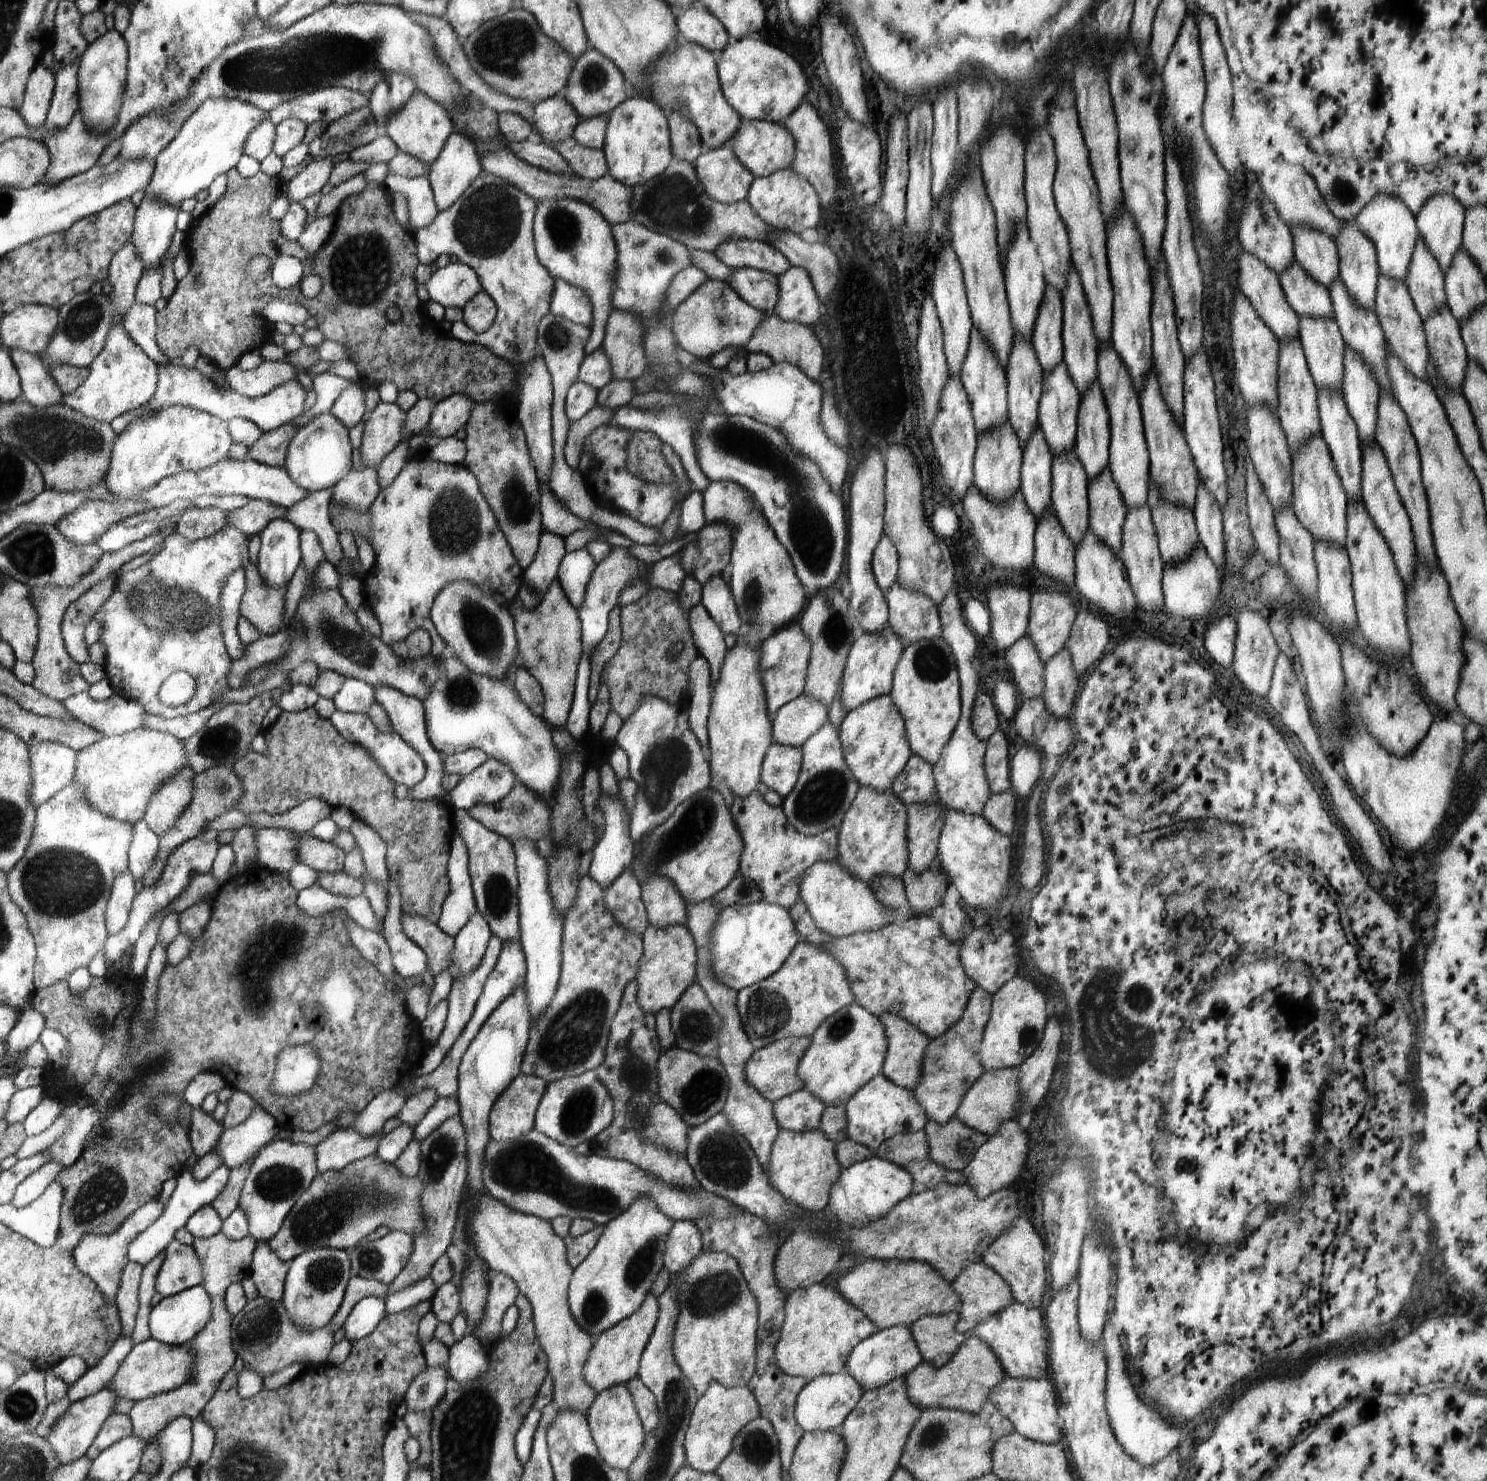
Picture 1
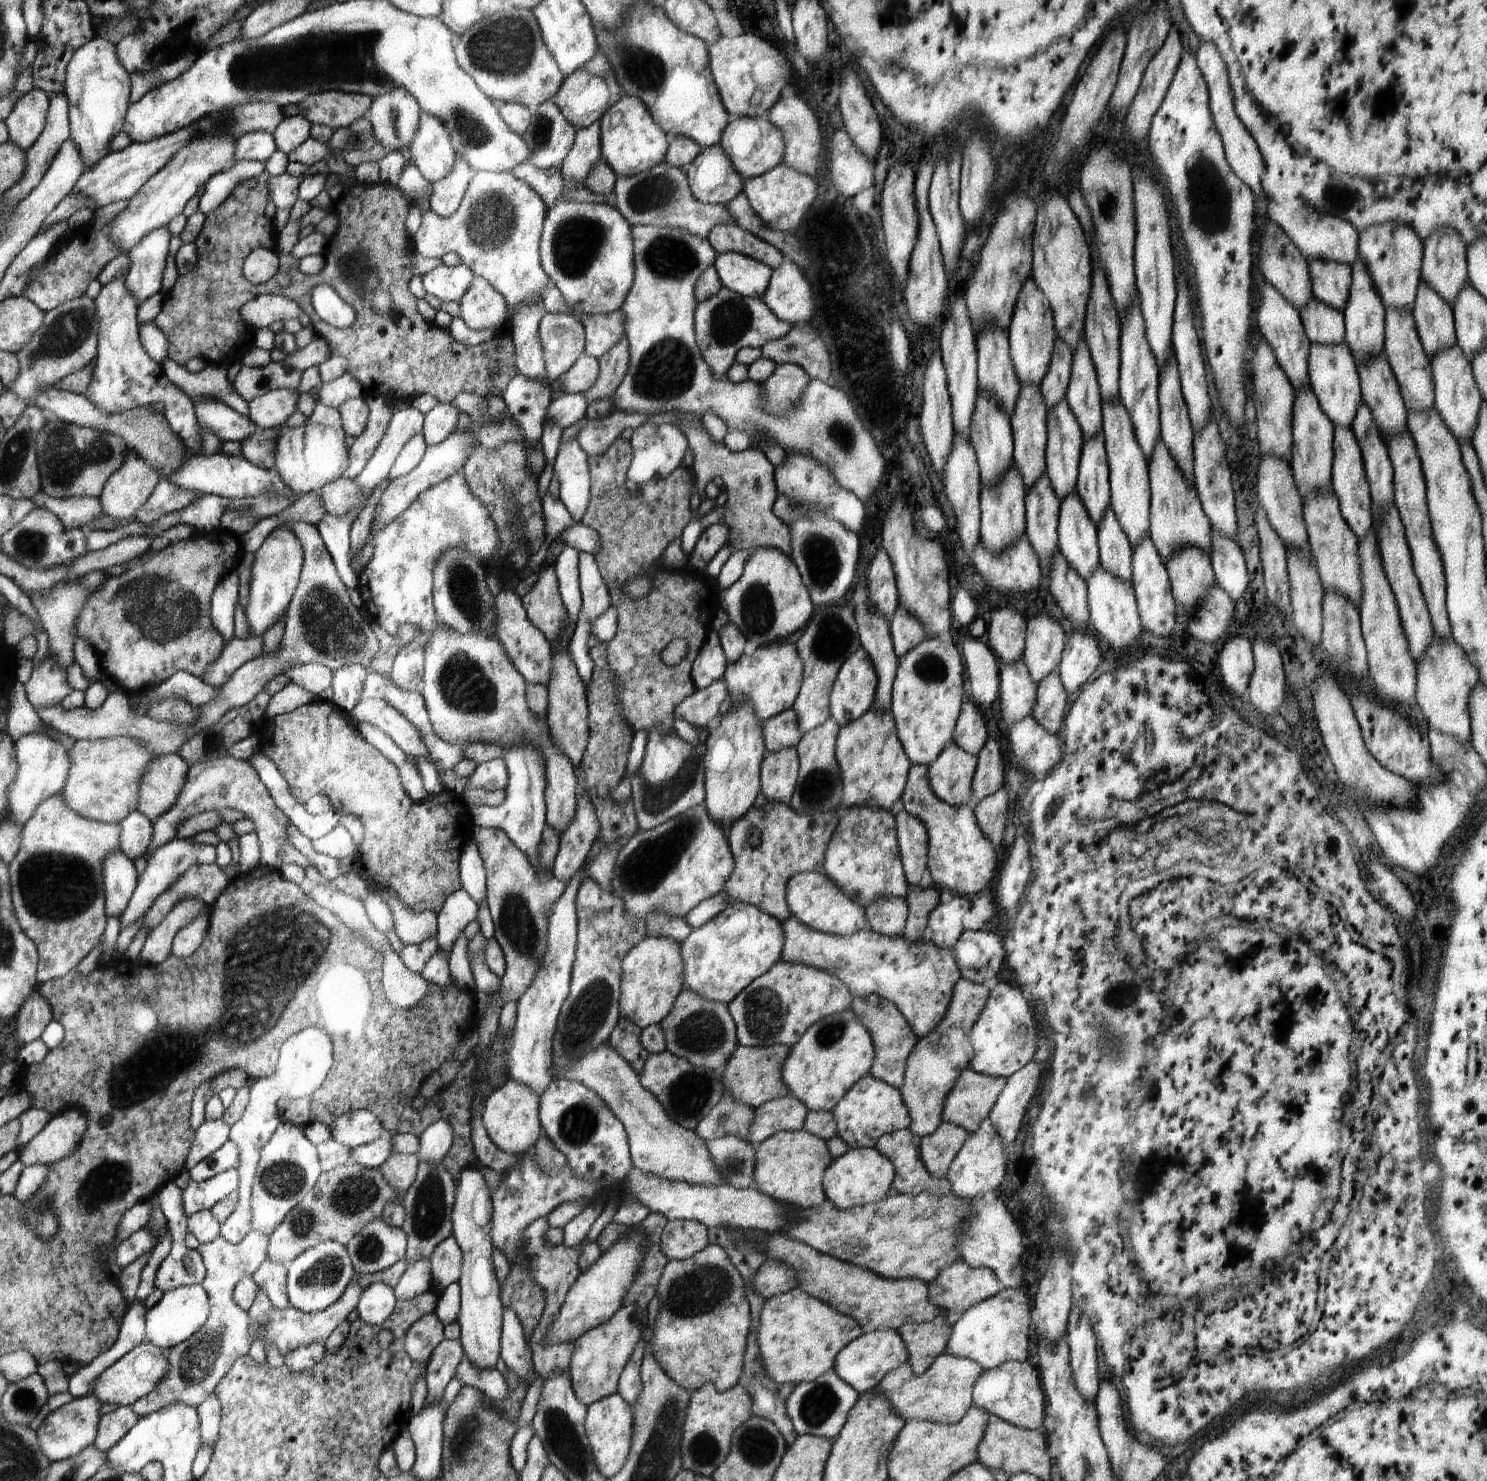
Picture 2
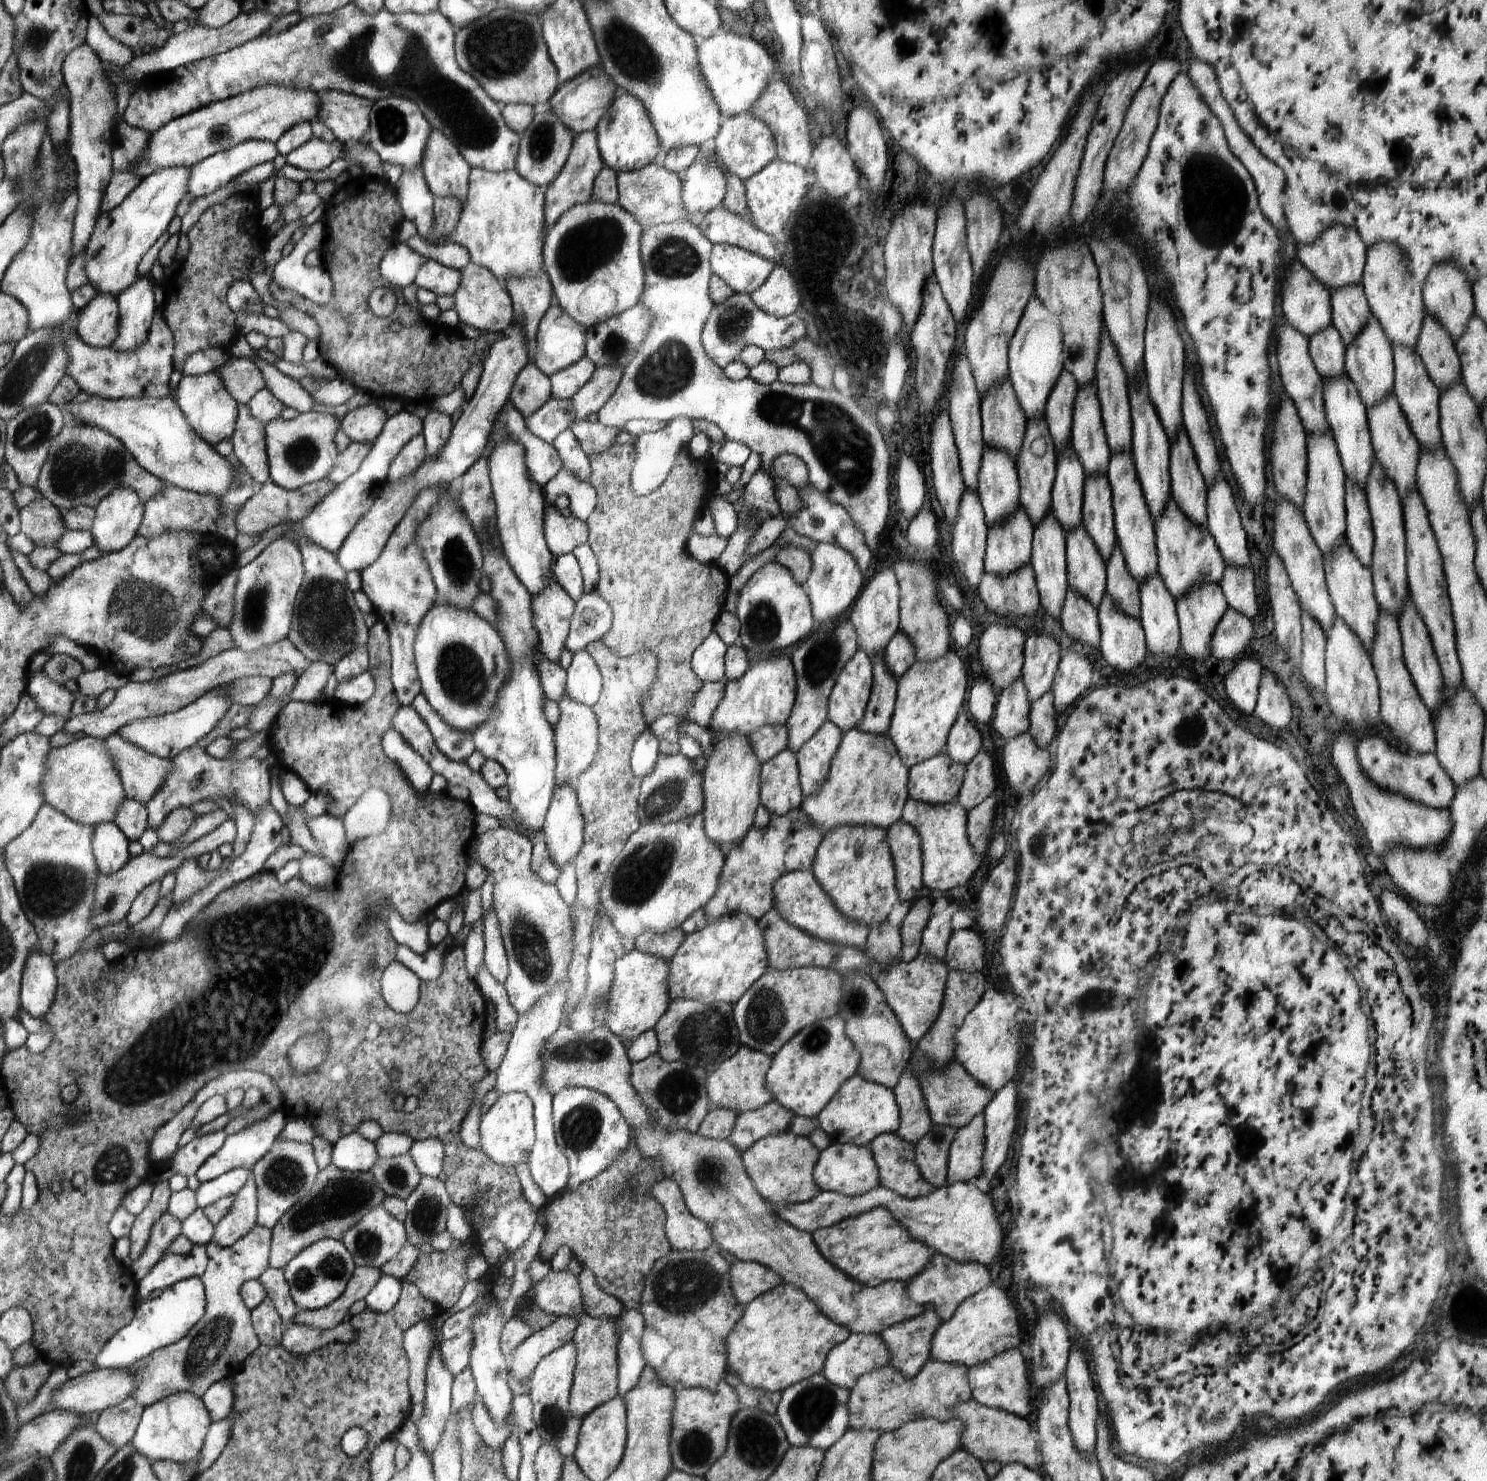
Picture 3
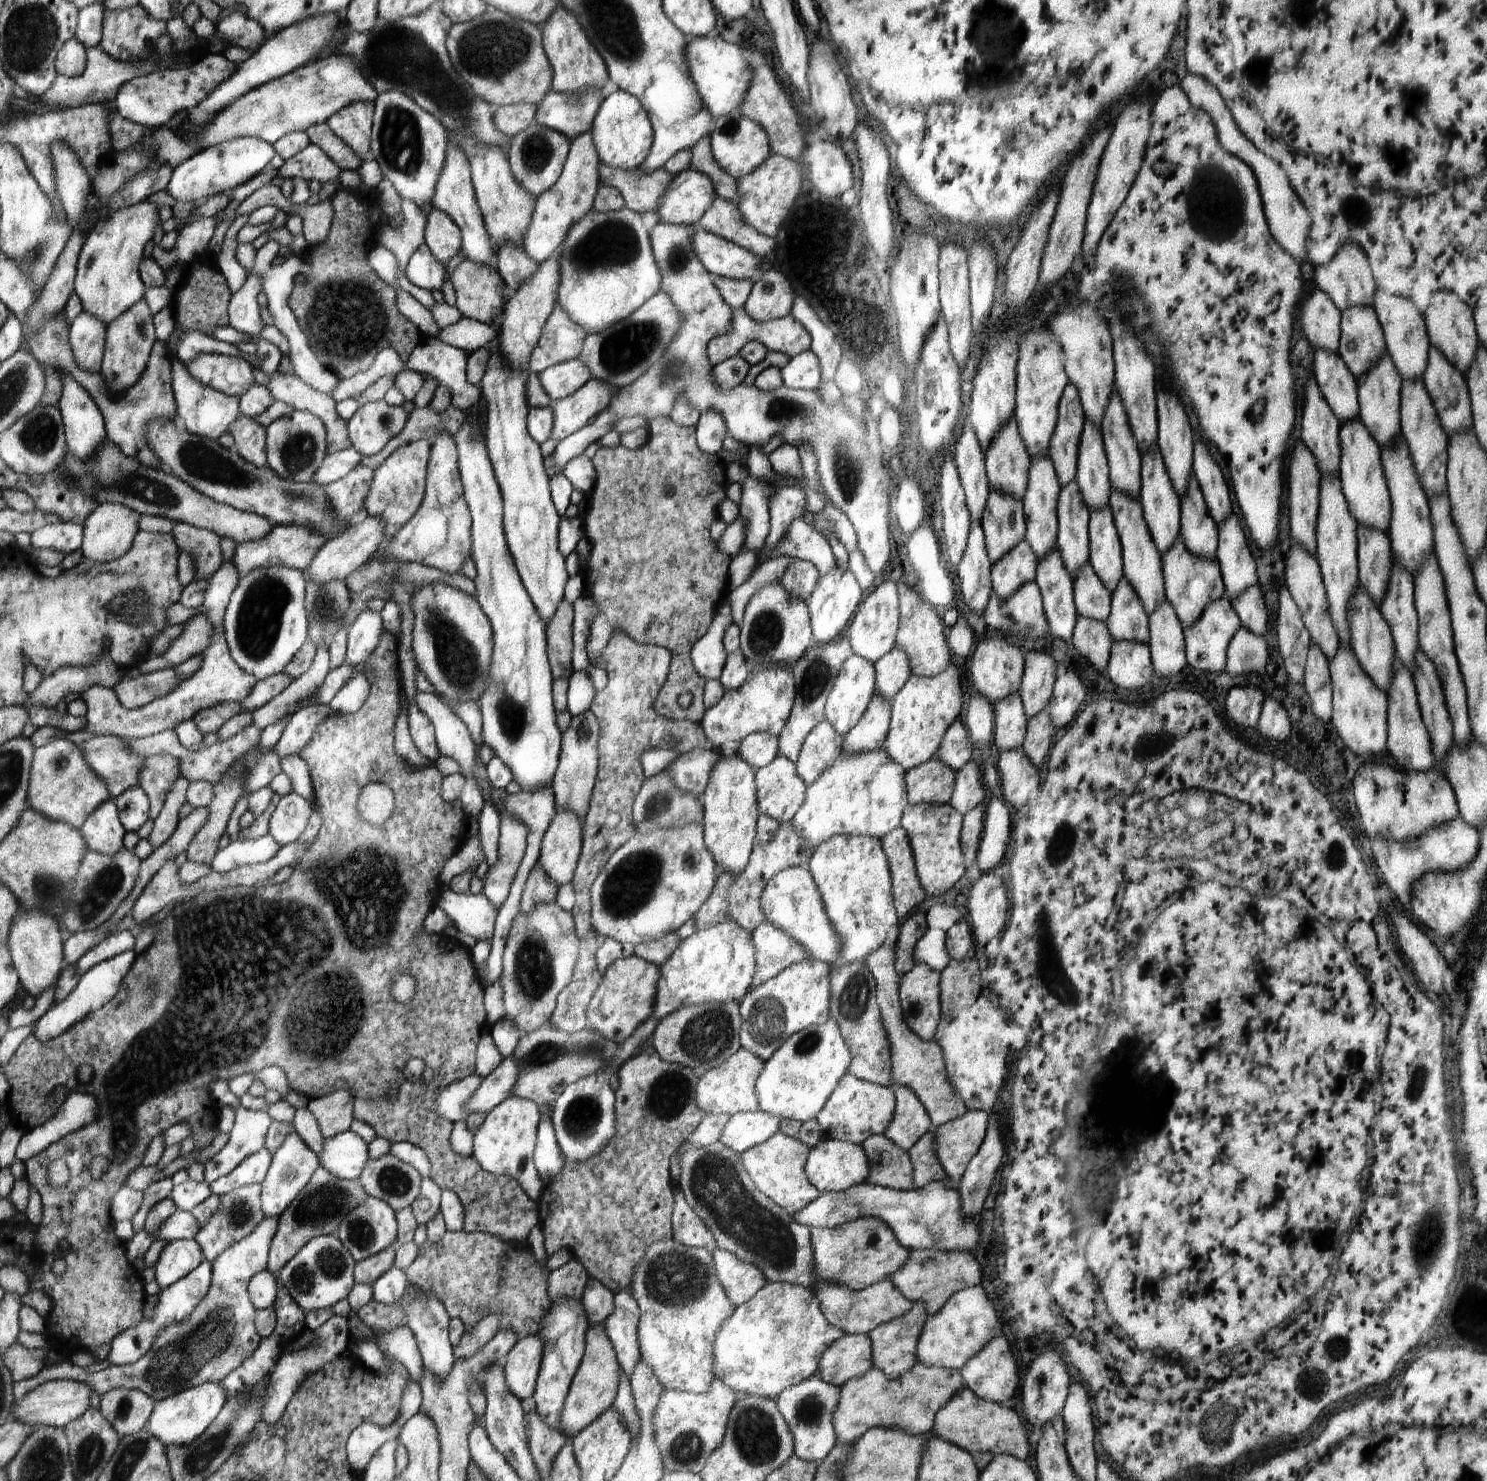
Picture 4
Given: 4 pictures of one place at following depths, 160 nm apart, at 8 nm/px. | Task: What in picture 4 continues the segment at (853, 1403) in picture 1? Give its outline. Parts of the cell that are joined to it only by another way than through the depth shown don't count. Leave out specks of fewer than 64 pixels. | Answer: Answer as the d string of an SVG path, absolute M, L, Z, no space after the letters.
M817 1373L798 1385L786 1389L776 1400L778 1410L785 1416L793 1431L796 1456L806 1461L814 1461L817 1464L824 1462L833 1452L837 1444L837 1434L833 1425L833 1413L837 1410L841 1399L841 1388L826 1383Z

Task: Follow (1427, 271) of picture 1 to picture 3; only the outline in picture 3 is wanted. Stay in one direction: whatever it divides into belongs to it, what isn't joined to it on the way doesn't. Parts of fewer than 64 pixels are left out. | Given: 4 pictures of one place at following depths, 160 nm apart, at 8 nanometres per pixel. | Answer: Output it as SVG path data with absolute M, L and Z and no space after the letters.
M1428 313L1424 315L1414 349L1440 393L1462 381L1461 362L1455 342L1444 325Z

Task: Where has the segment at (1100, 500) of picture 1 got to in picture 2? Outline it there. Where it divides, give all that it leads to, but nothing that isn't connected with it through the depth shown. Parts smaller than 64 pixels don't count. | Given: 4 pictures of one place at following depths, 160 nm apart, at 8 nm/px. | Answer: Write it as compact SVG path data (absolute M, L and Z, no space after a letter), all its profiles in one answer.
M1108 507L1097 528L1099 559L1101 565L1119 579L1131 584L1132 546L1122 530L1112 507Z

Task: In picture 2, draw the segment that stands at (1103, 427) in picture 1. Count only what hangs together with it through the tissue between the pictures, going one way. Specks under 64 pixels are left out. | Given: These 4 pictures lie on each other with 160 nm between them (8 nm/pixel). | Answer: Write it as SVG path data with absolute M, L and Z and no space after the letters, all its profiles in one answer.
M1098 431L1091 437L1083 439L1080 462L1078 463L1079 473L1076 483L1076 490L1085 504L1086 512L1095 522L1100 522L1105 510L1110 507L1111 492L1109 486L1109 466L1105 449L1105 438L1103 431Z

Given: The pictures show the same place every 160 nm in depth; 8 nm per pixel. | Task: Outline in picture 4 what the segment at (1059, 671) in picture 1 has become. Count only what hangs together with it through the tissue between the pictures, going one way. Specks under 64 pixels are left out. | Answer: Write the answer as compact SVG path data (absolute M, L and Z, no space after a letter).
M1045 709L1040 710L1034 718L1028 719L1027 722L1027 732L1021 750L1023 754L1026 754L1026 758L1032 762L1032 766L1036 766L1043 772L1056 729Z

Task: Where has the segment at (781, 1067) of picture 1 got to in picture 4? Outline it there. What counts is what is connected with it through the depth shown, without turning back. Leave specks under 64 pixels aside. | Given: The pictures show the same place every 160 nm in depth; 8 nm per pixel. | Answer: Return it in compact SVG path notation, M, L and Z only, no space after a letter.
M741 1048L722 1066L700 1072L698 1082L697 1106L706 1114L728 1114L754 1112L760 1109L757 1097L757 1079L765 1067L765 1062L752 1052Z

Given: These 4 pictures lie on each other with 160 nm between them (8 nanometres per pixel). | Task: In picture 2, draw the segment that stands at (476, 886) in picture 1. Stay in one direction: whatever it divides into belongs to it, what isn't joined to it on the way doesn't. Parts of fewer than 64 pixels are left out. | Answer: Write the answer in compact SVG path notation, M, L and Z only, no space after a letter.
M478 827L474 833L474 843L485 866L485 899L494 923L494 939L504 953L506 965L505 973L501 978L501 992L491 1001L487 1013L478 1024L479 1045L475 1048L474 1054L479 1062L481 1052L489 1047L499 1028L499 1012L502 1004L517 1002L528 990L533 978L537 976L537 970L541 967L541 960L547 947L546 912L562 896L568 884L554 876L549 881L540 881L529 863L528 855L525 855L503 830L494 827Z

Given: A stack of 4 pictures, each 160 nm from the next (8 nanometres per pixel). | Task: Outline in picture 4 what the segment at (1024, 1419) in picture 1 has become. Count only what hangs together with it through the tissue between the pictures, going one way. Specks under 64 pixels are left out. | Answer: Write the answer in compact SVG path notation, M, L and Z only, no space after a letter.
M1003 1335L992 1338L976 1356L972 1356L969 1362L960 1368L960 1372L965 1386L982 1400L992 1400L996 1403L1011 1400L1020 1385L1016 1360L1010 1352L1010 1343Z

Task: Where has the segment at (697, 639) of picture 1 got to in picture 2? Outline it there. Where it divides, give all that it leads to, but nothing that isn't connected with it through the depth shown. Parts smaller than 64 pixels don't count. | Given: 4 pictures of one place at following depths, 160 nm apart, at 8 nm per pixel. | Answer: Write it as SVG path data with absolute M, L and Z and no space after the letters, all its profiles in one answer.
M722 678L686 698L674 710L674 718L686 720L696 729L705 730L706 723L718 714L720 704L728 697L727 682Z

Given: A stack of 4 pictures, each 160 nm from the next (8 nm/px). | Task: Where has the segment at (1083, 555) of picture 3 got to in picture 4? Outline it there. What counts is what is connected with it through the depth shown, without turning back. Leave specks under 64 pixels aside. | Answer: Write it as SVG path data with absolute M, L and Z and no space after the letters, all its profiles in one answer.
M1086 562L1076 572L1074 586L1074 603L1078 615L1098 622L1106 622L1110 616L1111 594L1102 585L1100 578L1094 574L1092 566Z

